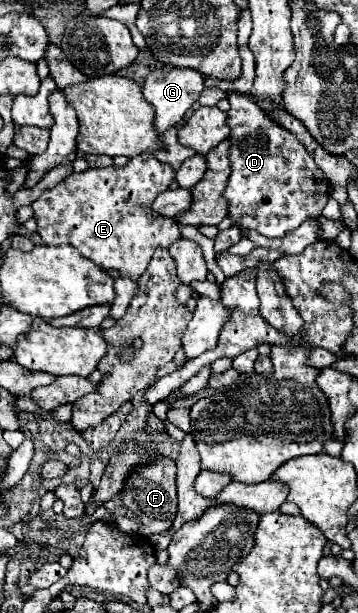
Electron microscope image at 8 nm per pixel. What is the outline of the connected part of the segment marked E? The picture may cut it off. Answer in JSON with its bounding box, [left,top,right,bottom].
[32,152,182,280]

